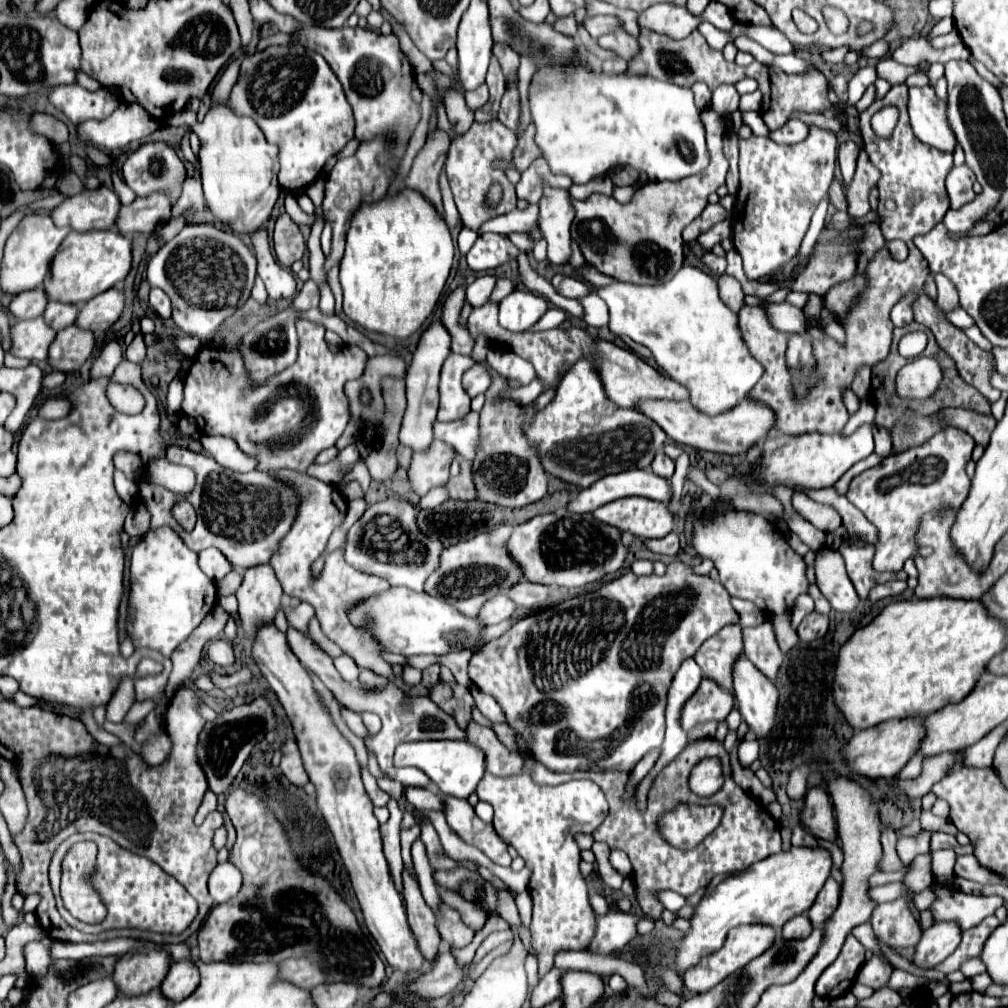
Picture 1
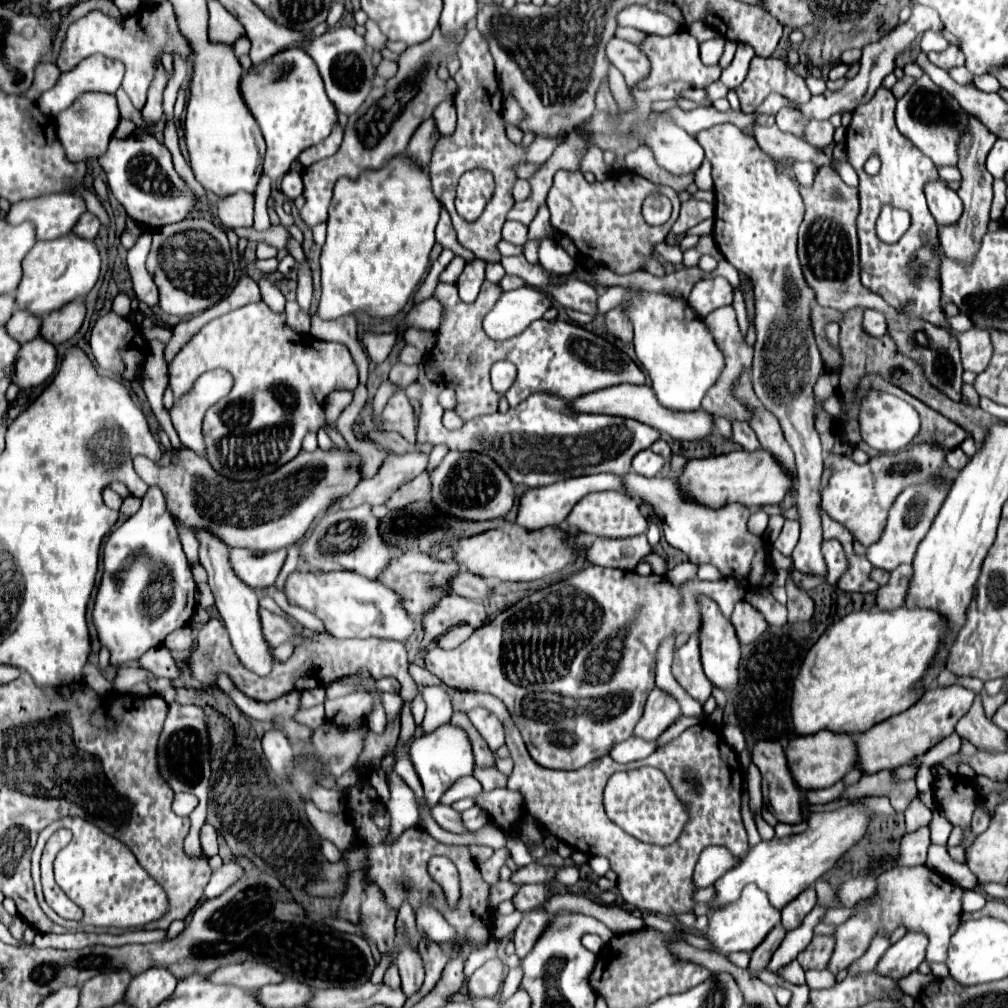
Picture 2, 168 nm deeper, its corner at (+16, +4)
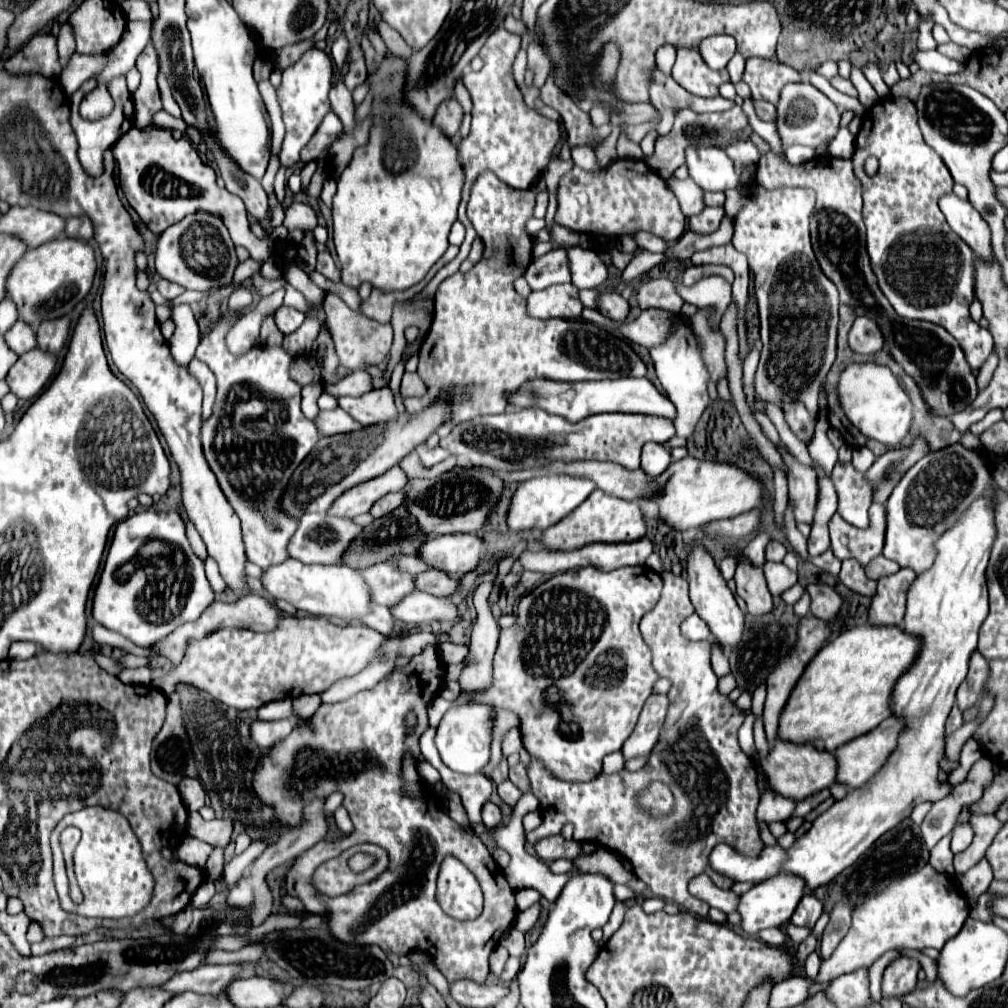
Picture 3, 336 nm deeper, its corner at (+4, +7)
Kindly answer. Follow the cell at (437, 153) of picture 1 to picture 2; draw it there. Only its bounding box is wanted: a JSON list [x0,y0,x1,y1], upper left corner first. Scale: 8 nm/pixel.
[406,118,440,166]

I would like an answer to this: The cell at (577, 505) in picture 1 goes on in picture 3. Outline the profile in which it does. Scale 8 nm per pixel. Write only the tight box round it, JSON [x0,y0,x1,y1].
[508,475,594,531]

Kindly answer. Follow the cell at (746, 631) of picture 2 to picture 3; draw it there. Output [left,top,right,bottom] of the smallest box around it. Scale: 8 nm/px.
[734,553,774,617]

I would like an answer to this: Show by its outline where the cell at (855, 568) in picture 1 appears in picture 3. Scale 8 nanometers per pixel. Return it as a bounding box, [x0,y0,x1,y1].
[830,503,886,565]

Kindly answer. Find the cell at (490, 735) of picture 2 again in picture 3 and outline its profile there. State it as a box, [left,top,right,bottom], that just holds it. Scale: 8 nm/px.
[502,727,524,757]

